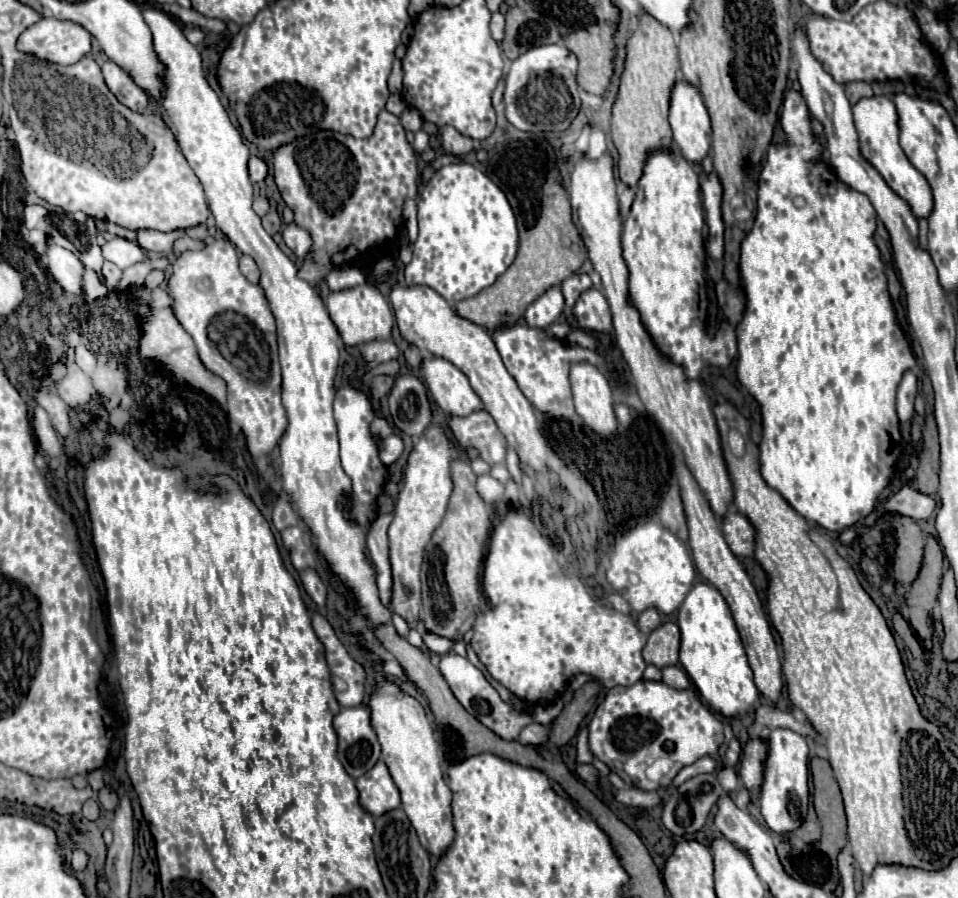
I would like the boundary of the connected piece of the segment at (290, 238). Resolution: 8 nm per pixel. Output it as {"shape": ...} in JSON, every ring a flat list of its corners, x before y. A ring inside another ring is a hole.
{"shape":[[288,224,284,226,282,230,282,236,284,236,284,242,294,250,296,256,306,256,312,248,312,238,310,238,310,232,308,230,302,230,298,224]]}

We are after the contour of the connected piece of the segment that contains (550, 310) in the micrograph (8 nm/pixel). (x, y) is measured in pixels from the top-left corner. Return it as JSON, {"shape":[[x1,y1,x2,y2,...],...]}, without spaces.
{"shape":[[552,286,550,290,546,290,538,300,534,300,528,308,526,308,526,322,530,328,538,326,538,328,546,328,552,322,558,320,558,316,564,312,564,298,562,298,562,290,560,286]]}

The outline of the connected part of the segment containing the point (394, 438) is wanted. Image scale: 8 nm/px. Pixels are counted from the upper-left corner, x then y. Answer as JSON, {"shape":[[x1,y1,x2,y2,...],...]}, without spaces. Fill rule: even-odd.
{"shape":[[392,434,380,442,380,460,386,466,392,466,402,456,402,452,404,452,404,440,400,438,400,434]]}

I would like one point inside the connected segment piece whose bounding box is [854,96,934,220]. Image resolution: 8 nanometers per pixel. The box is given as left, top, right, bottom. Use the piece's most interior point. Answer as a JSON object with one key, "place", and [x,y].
{"place":[876,120]}

